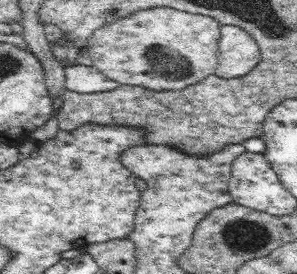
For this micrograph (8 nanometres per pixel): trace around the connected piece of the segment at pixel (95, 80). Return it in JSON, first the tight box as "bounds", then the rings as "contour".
{"bounds":[65,64,119,93],"contour":[[[76,64],[65,69],[65,88],[76,93],[102,93],[113,91],[119,87],[114,81],[107,79],[94,66]]]}

